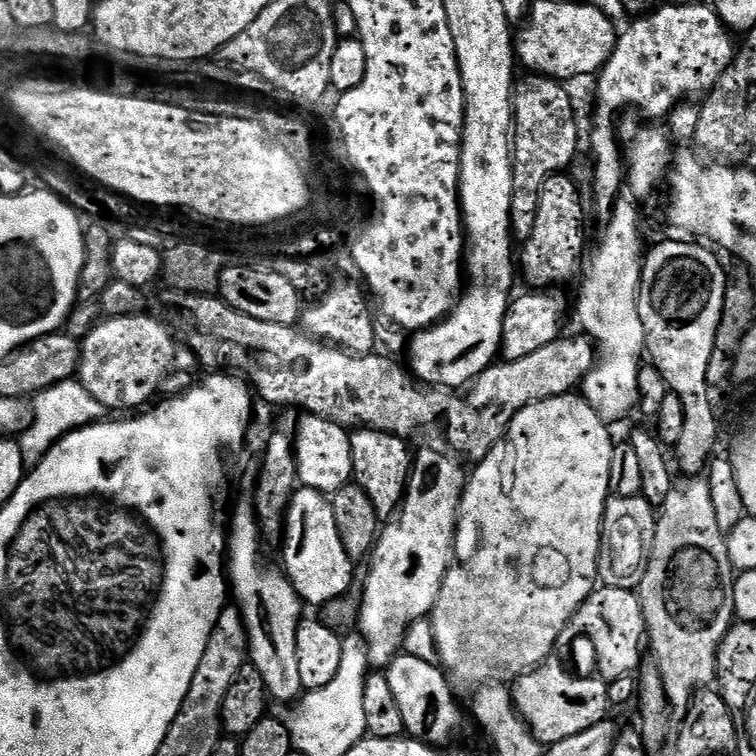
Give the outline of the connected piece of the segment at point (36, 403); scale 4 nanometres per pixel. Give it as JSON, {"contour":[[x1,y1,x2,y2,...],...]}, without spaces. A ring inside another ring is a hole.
{"contour":[[79,379,63,380,46,390,37,392,30,404,30,419,24,431,19,433,18,436,25,465,31,466,36,464,66,434,79,428,84,428,87,424,98,424,105,419,105,416,106,409,102,406,102,402,98,402,98,398,94,398,94,394,90,394,90,390,86,390,86,386,82,386]]}

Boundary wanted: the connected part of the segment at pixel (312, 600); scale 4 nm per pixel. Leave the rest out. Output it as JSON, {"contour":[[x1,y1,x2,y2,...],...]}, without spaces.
{"contour":[[297,487,284,518,283,544,283,571,305,605,323,606,330,602,330,598,346,594,348,587,354,583,354,561,346,554,346,546,342,544,342,534,334,518,332,501,325,493,313,488]]}

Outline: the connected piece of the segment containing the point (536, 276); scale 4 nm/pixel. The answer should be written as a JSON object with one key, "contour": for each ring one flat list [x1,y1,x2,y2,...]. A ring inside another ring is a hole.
{"contour":[[568,174,548,176,546,186,542,186,542,194,538,198,538,214,534,218,534,230,528,240,523,241,524,253,519,253,518,264,522,276,532,283,536,290,552,290,564,286,580,272,580,259,584,256,584,200,580,197,580,188,568,177]]}

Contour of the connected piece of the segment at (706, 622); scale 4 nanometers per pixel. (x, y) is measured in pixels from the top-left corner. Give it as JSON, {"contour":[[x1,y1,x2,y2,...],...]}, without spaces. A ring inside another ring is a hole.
{"contour":[[683,477,661,505,657,522,657,537,650,554,649,569,638,587,644,626,650,648,656,651,655,663,660,667,662,682,671,707,680,714,687,713,697,692,717,679,720,647,736,620,734,582,738,575,730,562,728,537,718,526,711,487,707,477]]}

